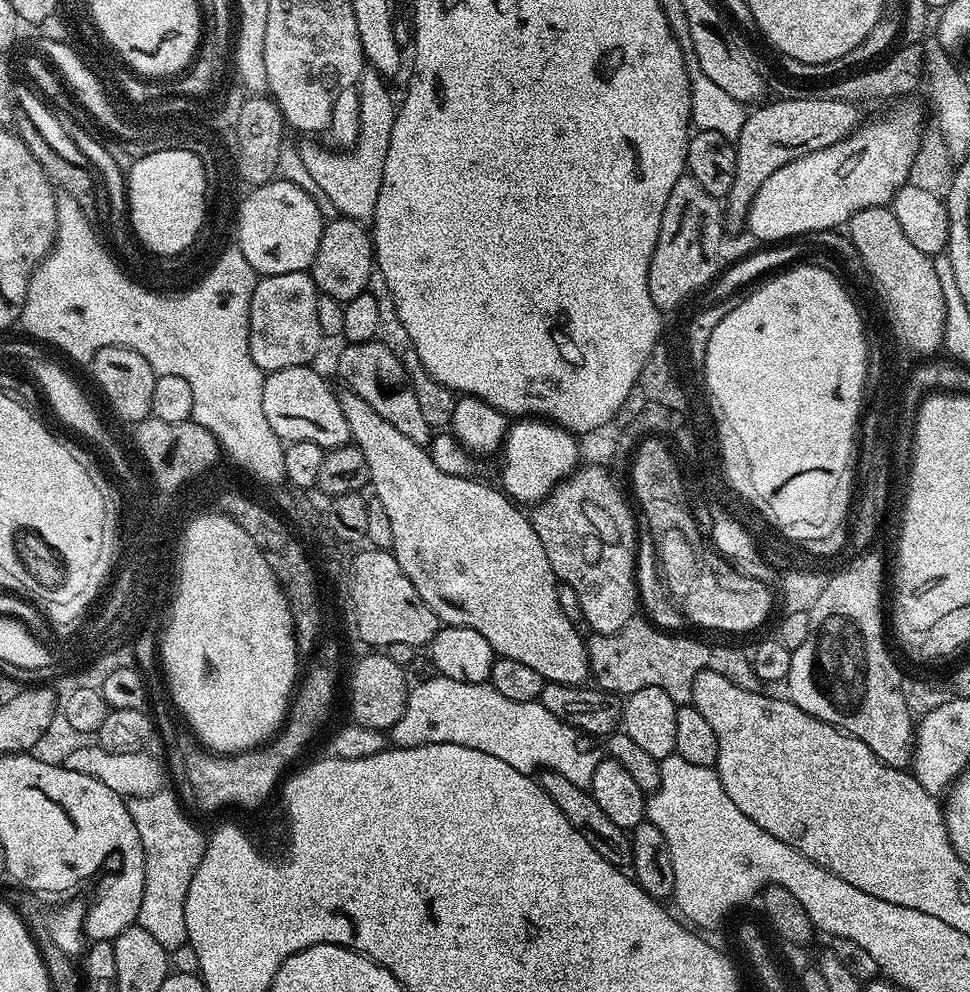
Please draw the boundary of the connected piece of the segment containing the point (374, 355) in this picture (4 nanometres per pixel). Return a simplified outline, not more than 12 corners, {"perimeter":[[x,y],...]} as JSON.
{"perimeter":[[383,339],[345,343],[336,360],[358,394],[410,442],[434,430],[404,362]]}

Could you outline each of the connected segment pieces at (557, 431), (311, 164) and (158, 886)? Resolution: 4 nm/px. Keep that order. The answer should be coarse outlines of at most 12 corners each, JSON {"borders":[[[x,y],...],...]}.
{"borders":[[[520,418],[498,453],[499,487],[535,506],[581,463],[580,441]],[[360,77],[360,133],[315,139],[298,158],[345,220],[371,221],[398,107],[385,77]],[[175,791],[127,806],[144,851],[136,924],[171,954],[206,836]]]}

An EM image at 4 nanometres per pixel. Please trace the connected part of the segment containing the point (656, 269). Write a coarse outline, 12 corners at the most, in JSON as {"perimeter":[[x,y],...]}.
{"perimeter":[[693,176],[674,182],[648,293],[676,308],[722,268],[726,212]]}

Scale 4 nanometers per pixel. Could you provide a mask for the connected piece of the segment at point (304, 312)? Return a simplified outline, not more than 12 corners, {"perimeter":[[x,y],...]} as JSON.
{"perimeter":[[308,272],[260,276],[250,358],[267,374],[320,352]]}

